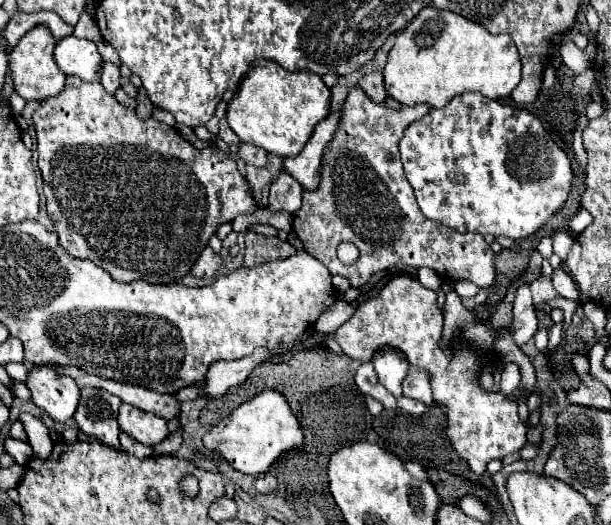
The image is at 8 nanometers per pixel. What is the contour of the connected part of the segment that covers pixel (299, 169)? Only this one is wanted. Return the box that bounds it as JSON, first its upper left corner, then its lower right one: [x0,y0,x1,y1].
[282,111,340,191]

